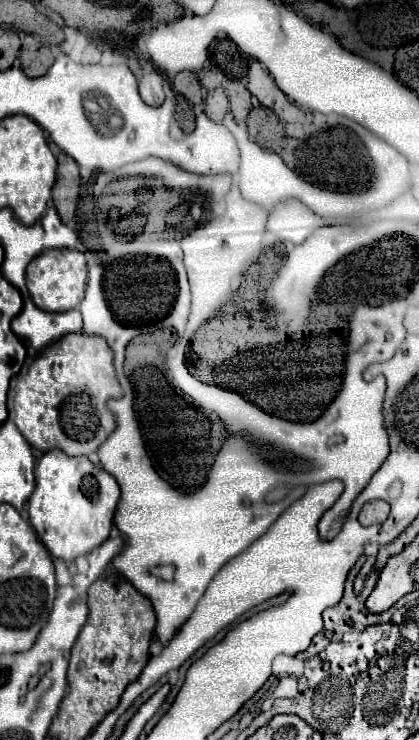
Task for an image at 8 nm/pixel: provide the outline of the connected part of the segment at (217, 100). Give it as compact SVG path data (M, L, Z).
M223 88L209 90L205 96L205 114L215 122L223 122L227 112L229 112L229 98L223 92Z

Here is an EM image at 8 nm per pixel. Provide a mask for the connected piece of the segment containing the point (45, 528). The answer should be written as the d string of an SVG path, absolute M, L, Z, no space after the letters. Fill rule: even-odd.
M49 450L35 466L35 490L29 498L29 520L51 556L73 562L109 538L117 500L119 486L101 466L93 464L87 456L67 456L61 450Z

